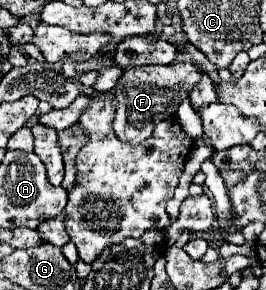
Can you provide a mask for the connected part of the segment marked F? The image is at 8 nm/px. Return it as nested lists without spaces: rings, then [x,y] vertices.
[[[173,63],[173,65],[145,65],[145,67],[127,67],[119,83],[115,85],[117,115],[113,129],[119,139],[139,145],[145,141],[153,127],[175,115],[179,103],[189,97],[191,89],[201,81],[203,73],[193,63]]]

